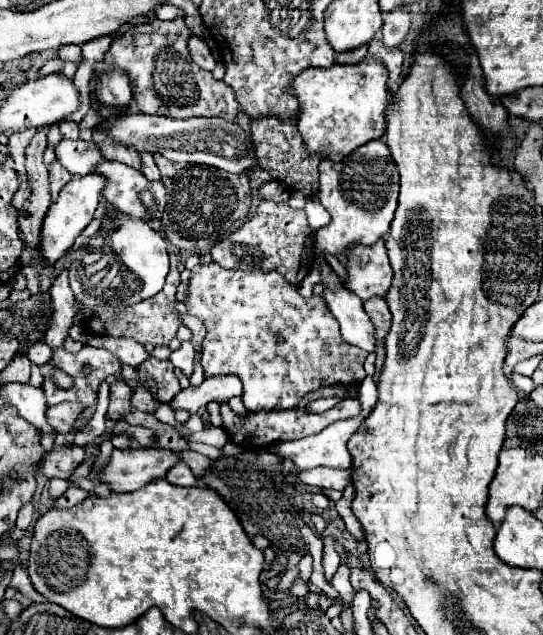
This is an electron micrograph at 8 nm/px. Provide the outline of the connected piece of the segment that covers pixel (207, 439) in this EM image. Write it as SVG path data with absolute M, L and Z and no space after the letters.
M209 426L201 432L195 432L189 436L191 442L201 442L201 444L209 444L209 446L215 446L215 448L223 448L227 444L227 432L223 428L215 428L215 426Z

